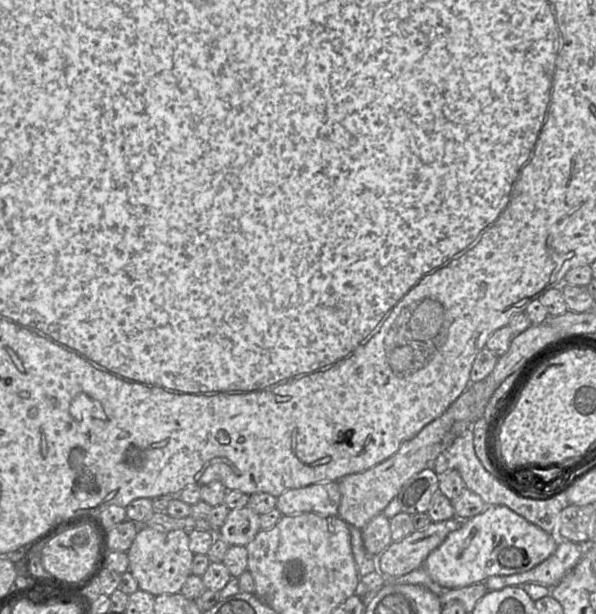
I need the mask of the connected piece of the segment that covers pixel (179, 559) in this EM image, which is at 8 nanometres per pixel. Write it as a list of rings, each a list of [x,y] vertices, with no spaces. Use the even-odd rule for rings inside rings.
[[[140,526],[135,539],[126,552],[128,571],[138,583],[138,589],[153,596],[180,593],[183,584],[192,574],[193,552],[190,550],[188,533],[182,530],[159,531]]]

